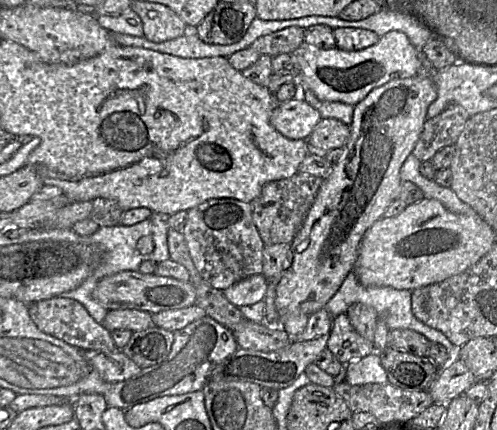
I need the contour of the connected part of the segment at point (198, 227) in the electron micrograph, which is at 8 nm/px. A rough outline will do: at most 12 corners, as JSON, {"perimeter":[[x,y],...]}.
{"perimeter":[[205,201],[182,234],[195,268],[223,291],[262,274],[250,203]]}

